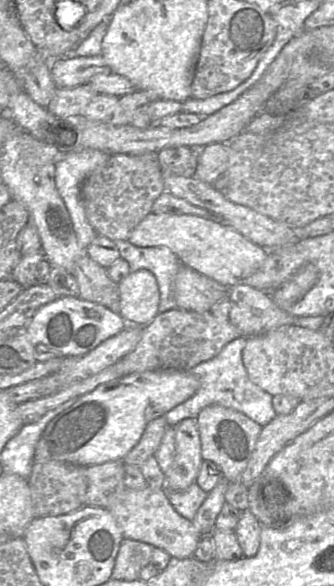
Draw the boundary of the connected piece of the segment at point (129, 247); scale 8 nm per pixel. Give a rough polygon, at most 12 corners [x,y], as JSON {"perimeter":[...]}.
{"perimeter":[[114,242],[130,272],[145,269],[156,278],[159,312],[172,302],[182,266],[164,246]]}

